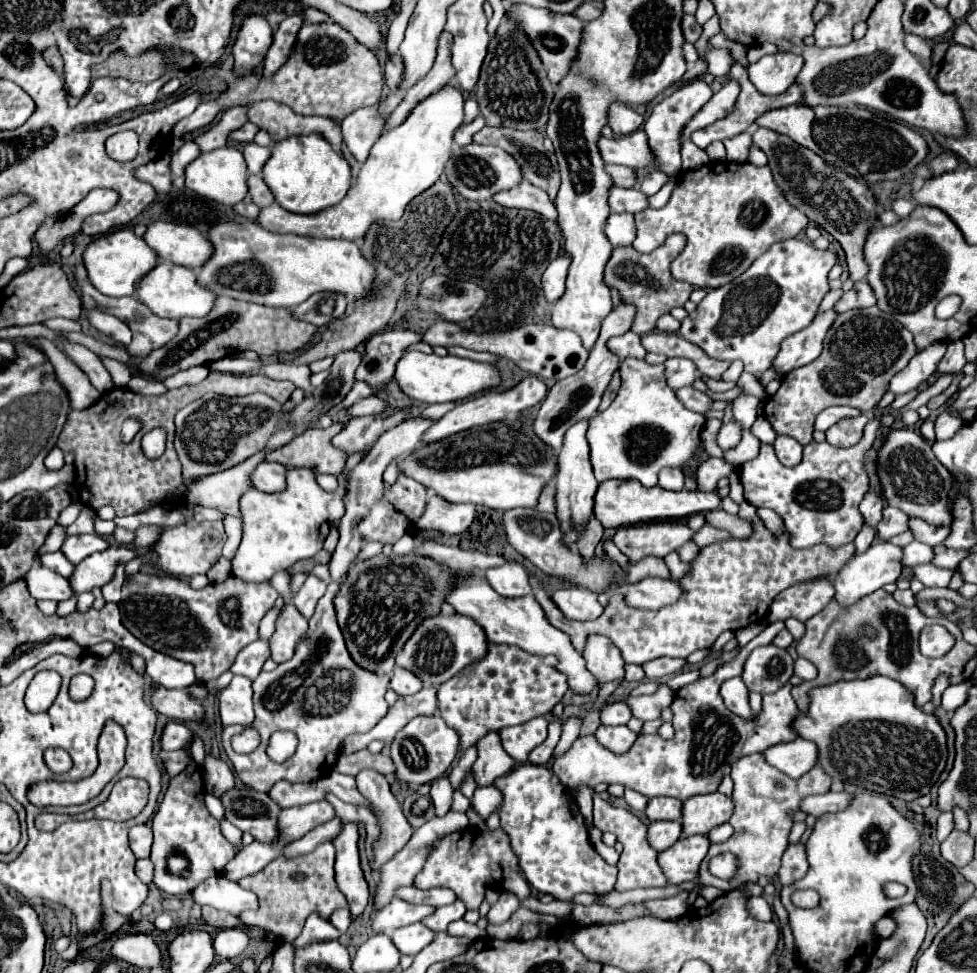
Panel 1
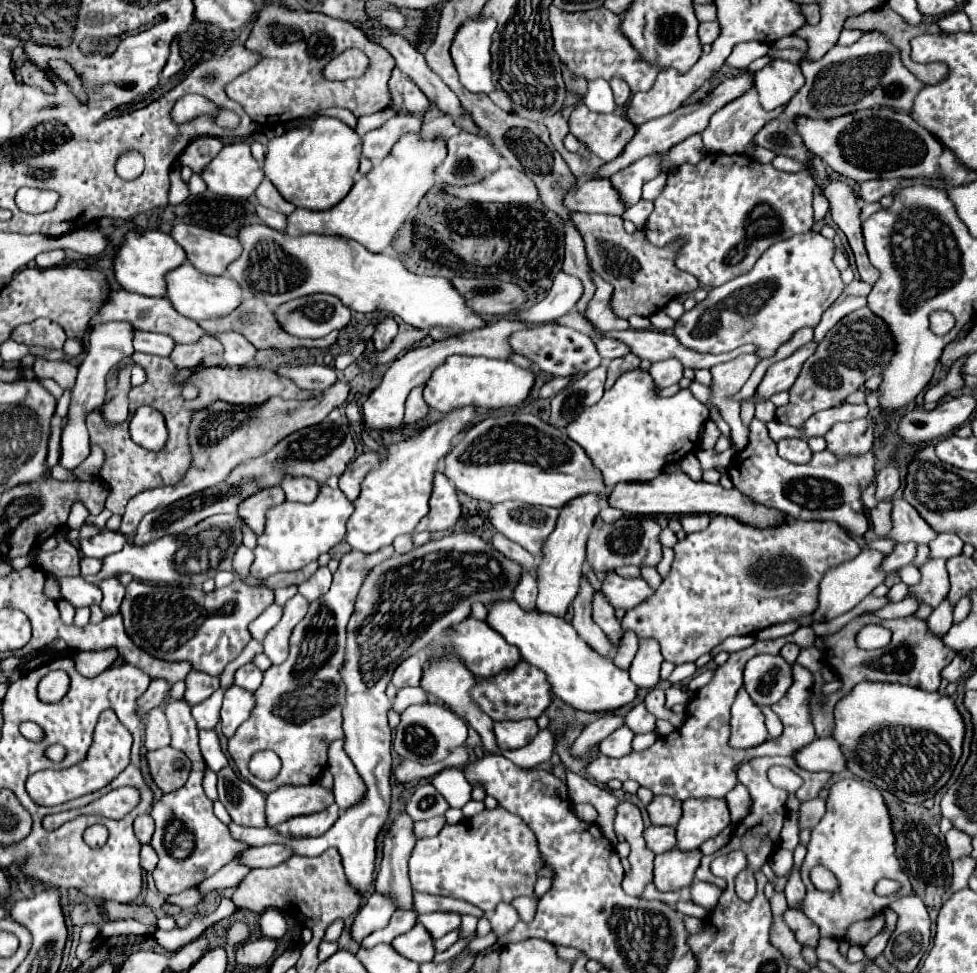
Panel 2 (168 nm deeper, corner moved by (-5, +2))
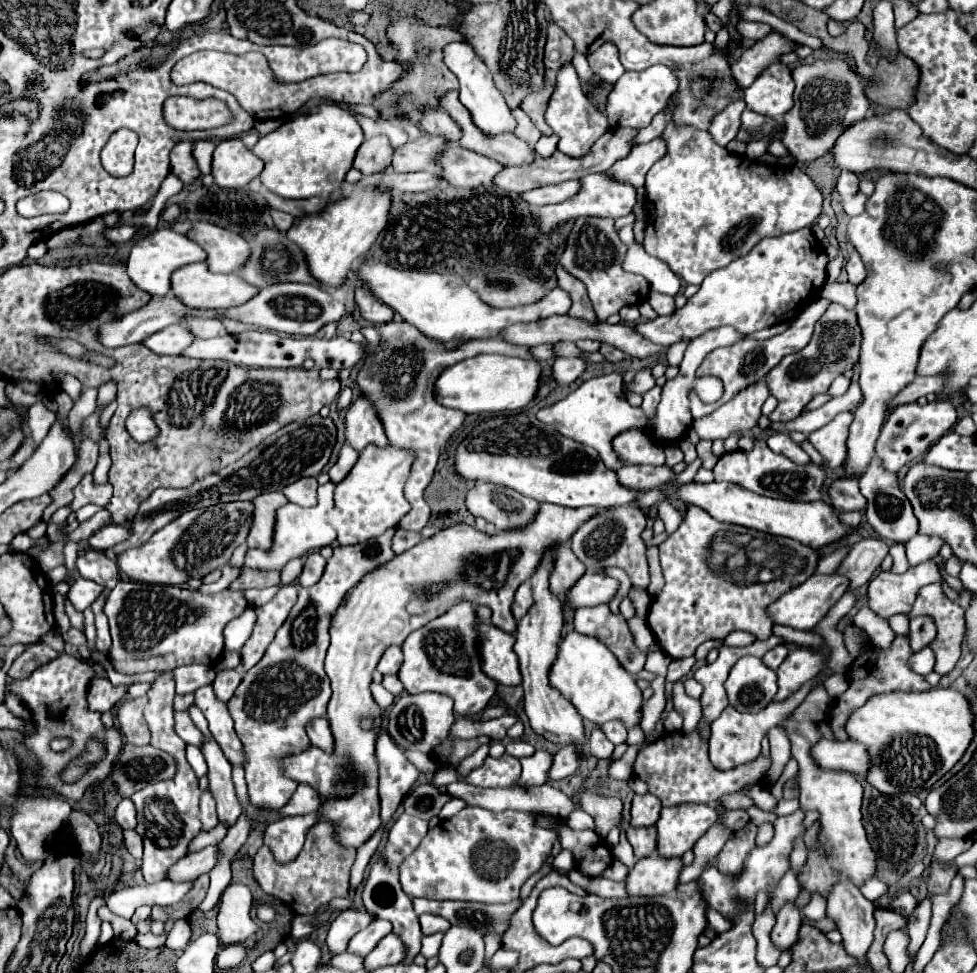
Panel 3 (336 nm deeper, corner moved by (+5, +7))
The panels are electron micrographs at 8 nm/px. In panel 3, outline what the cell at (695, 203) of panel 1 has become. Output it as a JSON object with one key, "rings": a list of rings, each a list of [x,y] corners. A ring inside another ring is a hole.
{"rings":[[[674,121],[666,125],[660,137],[668,151],[646,175],[646,237],[642,247],[646,253],[666,261],[686,283],[700,285],[708,273],[744,257],[764,237],[808,227],[822,213],[822,193],[798,165],[766,165],[748,157],[738,157],[716,145],[708,131],[676,125]]]}

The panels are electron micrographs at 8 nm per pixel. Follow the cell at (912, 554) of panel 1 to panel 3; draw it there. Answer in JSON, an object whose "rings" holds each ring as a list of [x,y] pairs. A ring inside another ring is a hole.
{"rings":[[[864,539],[848,551],[848,555],[836,567],[834,573],[846,575],[846,579],[850,579],[848,589],[854,591],[854,589],[866,585],[872,579],[874,571],[880,567],[880,563],[886,555],[888,555],[888,545],[884,541]]]}

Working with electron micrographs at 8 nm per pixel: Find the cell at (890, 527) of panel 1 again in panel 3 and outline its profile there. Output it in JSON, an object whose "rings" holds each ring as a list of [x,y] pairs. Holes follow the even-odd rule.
{"rings":[[[836,479],[826,489],[830,503],[838,507],[838,511],[864,511],[866,499],[858,489],[858,479]]]}

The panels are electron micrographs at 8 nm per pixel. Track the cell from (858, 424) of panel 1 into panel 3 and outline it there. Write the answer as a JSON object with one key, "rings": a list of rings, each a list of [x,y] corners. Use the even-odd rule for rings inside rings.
{"rings":[[[852,413],[836,415],[828,425],[810,433],[810,443],[824,457],[824,467],[836,469],[846,459],[846,439],[848,427],[852,423]]]}

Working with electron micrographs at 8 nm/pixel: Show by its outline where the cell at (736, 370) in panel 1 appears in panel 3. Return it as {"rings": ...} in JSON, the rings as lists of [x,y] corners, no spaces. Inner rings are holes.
{"rings":[[[818,299],[814,301],[806,311],[802,311],[802,315],[798,315],[798,319],[780,335],[774,335],[772,339],[766,339],[766,341],[756,341],[756,339],[744,339],[736,345],[730,345],[730,347],[722,347],[722,349],[716,349],[712,351],[704,363],[698,367],[696,371],[696,377],[706,377],[706,375],[714,375],[718,377],[722,383],[724,383],[724,395],[716,401],[716,403],[702,403],[700,398],[694,391],[689,394],[690,411],[692,411],[692,417],[694,419],[700,419],[700,417],[706,417],[710,415],[712,411],[716,411],[720,405],[724,405],[726,401],[730,401],[738,391],[750,387],[750,385],[756,385],[760,383],[768,373],[770,369],[774,369],[782,357],[790,355],[790,353],[798,353],[800,349],[806,347],[806,343],[810,341],[812,337],[812,331],[814,331],[814,323],[820,319],[820,315],[826,311],[828,307],[828,299]]]}

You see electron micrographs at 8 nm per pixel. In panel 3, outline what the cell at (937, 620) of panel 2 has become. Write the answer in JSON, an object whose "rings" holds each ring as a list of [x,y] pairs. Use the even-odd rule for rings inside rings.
{"rings":[[[914,617],[910,621],[910,647],[914,653],[930,645],[934,637],[936,637],[936,625],[930,617]]]}

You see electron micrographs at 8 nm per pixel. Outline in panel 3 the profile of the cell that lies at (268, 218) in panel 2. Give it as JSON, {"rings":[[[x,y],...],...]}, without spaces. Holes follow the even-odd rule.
{"rings":[[[272,211],[272,219],[274,219],[274,225],[278,227],[278,231],[282,231],[282,233],[286,233],[294,223],[294,217],[288,213],[282,213],[282,211]]]}

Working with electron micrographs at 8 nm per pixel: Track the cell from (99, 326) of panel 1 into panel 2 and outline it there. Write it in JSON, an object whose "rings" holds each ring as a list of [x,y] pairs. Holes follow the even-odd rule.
{"rings":[[[134,330],[134,350],[144,354],[156,354],[156,356],[170,356],[174,348],[174,340],[166,334],[154,334],[154,332],[140,332]]]}

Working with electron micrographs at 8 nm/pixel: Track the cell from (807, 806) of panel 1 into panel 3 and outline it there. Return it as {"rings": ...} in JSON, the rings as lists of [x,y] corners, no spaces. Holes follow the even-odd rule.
{"rings":[[[798,809],[796,813],[786,815],[786,817],[776,817],[772,841],[764,847],[754,847],[750,851],[742,873],[726,875],[726,873],[720,873],[716,867],[708,867],[698,879],[698,883],[702,887],[702,895],[706,895],[708,905],[712,909],[716,909],[724,919],[732,921],[734,915],[740,915],[746,909],[746,905],[754,903],[754,897],[758,891],[770,893],[772,887],[778,885],[782,875],[790,869],[790,853],[794,849],[794,841],[798,837],[802,837],[804,831],[806,829],[804,829],[804,811],[802,809]]]}

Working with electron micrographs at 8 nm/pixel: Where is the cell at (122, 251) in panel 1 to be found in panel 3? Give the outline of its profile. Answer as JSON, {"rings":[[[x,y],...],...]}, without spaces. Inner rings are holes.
{"rings":[[[166,227],[166,229],[158,229],[154,235],[140,237],[134,243],[126,265],[128,265],[130,279],[140,289],[148,291],[152,297],[156,297],[156,295],[164,297],[170,291],[170,277],[178,267],[184,267],[184,265],[196,263],[196,261],[204,261],[204,259],[206,259],[206,251],[202,247],[196,247],[196,243],[192,239],[188,239],[188,235],[180,235],[180,233],[172,231],[170,227]]]}

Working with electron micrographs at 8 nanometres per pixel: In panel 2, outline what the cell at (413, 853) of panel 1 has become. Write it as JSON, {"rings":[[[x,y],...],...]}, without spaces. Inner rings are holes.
{"rings":[[[374,892],[366,904],[360,908],[354,924],[352,924],[352,936],[362,942],[364,936],[368,936],[370,932],[384,928],[392,916],[392,912],[396,910],[396,904],[392,904],[390,896],[384,896],[380,892]]]}

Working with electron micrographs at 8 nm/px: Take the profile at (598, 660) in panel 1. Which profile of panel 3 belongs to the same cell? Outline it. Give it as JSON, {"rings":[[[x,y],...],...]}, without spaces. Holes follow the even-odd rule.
{"rings":[[[562,545],[554,553],[554,567],[550,571],[550,591],[564,599],[564,593],[586,573],[586,567],[570,551],[570,545]]]}

